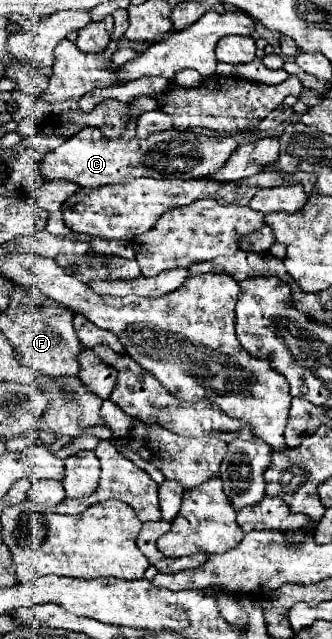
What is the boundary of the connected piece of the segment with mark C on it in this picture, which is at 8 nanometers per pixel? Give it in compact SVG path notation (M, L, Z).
M84 127L72 139L66 139L58 149L44 155L40 163L40 173L46 179L68 179L78 183L80 187L100 187L108 183L130 183L140 177L156 177L156 179L198 179L216 173L236 149L236 139L226 137L204 137L204 141L188 133L188 131L172 131L172 145L168 149L158 151L142 149L142 139L106 139L98 127Z

